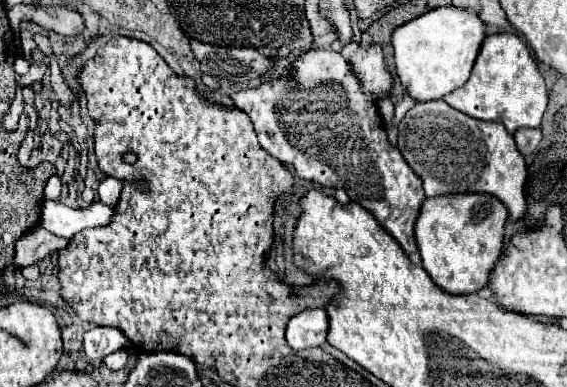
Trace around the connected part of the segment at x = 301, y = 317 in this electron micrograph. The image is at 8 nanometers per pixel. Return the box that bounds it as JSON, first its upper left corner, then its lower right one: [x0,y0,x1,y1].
[286,308,328,352]

